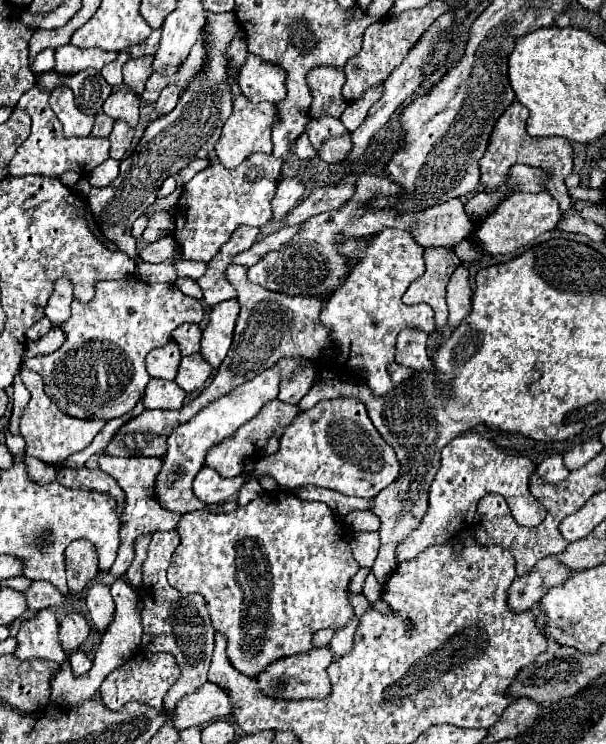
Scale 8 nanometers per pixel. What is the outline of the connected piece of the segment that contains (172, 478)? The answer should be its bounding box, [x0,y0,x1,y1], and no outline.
[154,358,298,514]

